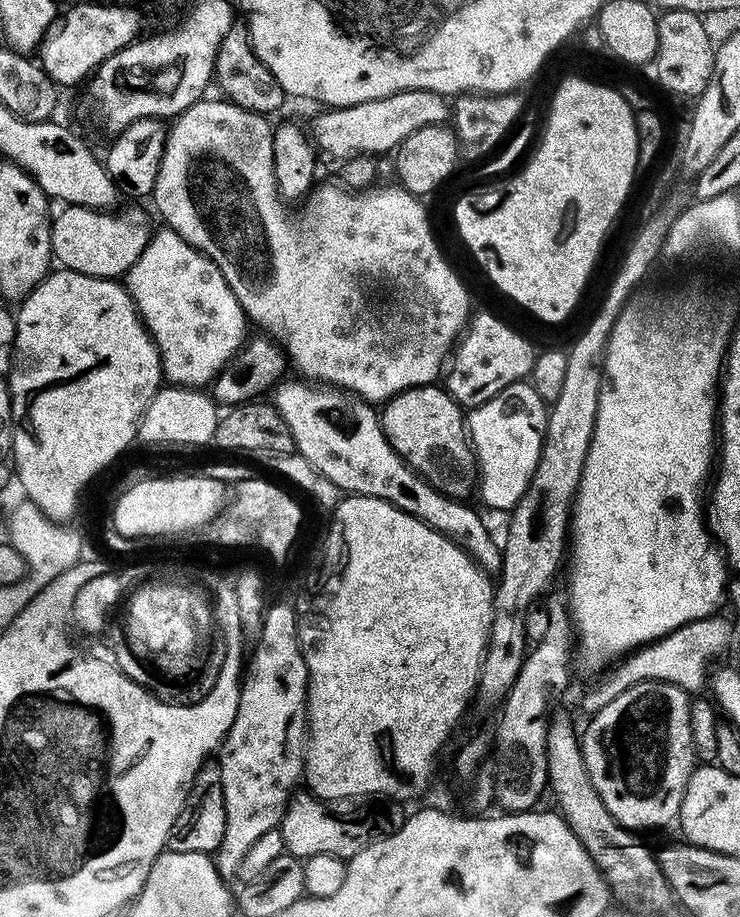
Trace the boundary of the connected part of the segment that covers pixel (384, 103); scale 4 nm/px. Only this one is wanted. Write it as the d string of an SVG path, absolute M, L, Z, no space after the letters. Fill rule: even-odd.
M406 90L390 94L386 98L367 100L349 108L324 110L321 116L312 120L310 140L336 162L343 162L352 156L376 156L380 152L391 153L400 147L408 135L420 127L443 125L450 116L450 104L445 97L430 90Z

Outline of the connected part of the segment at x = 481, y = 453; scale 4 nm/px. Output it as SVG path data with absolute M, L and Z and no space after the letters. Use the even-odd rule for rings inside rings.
M519 382L502 389L466 416L466 436L478 469L478 492L488 508L512 510L530 486L538 466L547 430L549 409L531 383Z

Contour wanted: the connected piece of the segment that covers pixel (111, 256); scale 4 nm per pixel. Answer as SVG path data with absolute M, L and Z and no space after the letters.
M64 206L61 209L51 221L52 254L55 263L70 272L100 276L104 280L123 277L128 268L138 262L142 250L152 239L153 225L148 225L147 218L136 208L121 216L95 208Z

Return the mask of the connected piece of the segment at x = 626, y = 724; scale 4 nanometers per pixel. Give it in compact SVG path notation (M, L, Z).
M643 680L631 684L625 692L618 694L618 698L614 698L614 702L602 706L602 710L589 719L592 721L588 729L582 732L586 770L594 782L594 790L598 790L602 802L606 802L606 810L610 810L624 828L660 828L679 817L684 791L692 769L698 764L690 726L691 709L689 693L678 686L661 680Z

